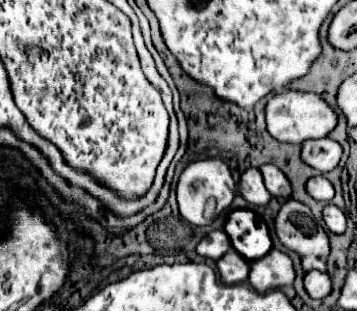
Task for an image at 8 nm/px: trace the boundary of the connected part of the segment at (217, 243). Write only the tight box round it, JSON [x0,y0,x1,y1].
[196,231,232,261]

